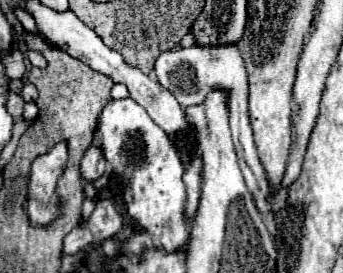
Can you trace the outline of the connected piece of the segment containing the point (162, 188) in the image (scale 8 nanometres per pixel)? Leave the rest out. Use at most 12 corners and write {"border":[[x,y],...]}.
{"border":[[132,98],[100,112],[98,144],[138,240],[186,246],[184,166]]}

